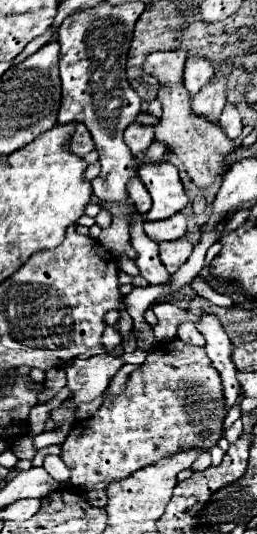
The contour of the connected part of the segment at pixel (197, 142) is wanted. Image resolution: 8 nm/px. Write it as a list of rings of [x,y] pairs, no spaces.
[[[183,48],[167,50],[167,52],[153,52],[153,54],[149,54],[145,58],[143,70],[149,76],[155,76],[159,80],[157,100],[163,106],[163,118],[155,126],[155,138],[165,142],[169,146],[169,150],[179,156],[179,160],[183,162],[187,174],[191,176],[191,180],[199,188],[205,188],[205,186],[213,184],[215,178],[225,170],[225,166],[227,166],[225,158],[227,158],[229,152],[235,150],[235,146],[219,126],[193,116],[191,96],[189,96],[189,92],[187,92],[187,88],[183,84],[185,58],[187,58],[187,52]]]

